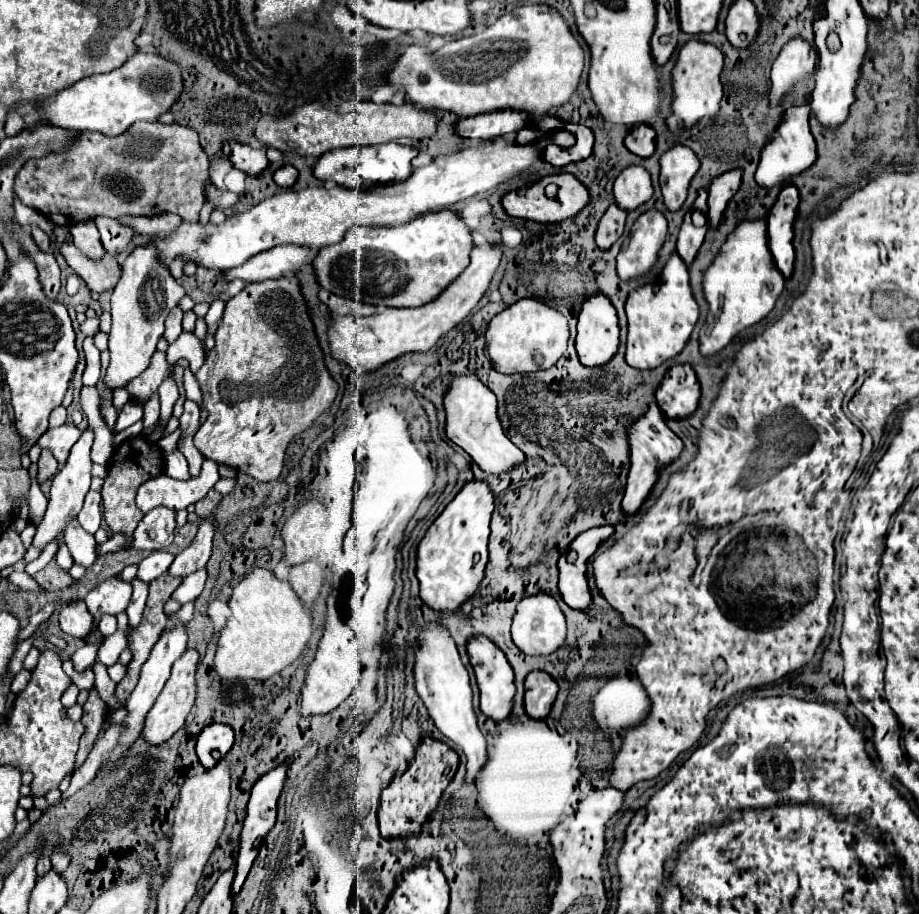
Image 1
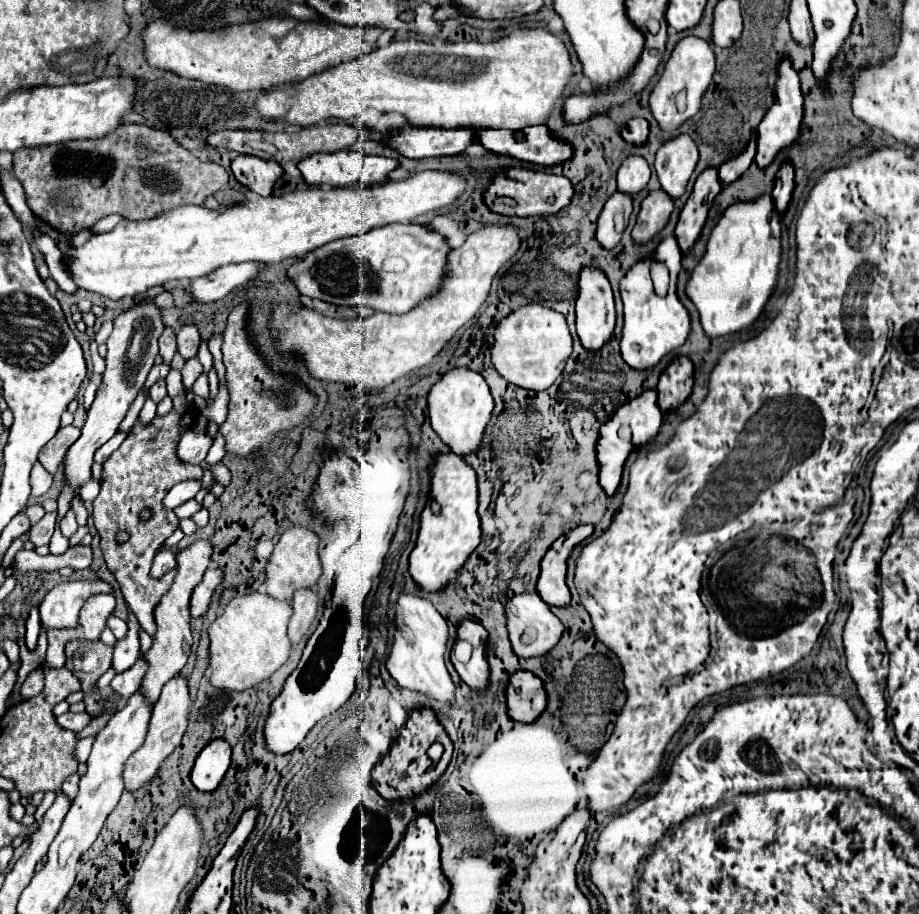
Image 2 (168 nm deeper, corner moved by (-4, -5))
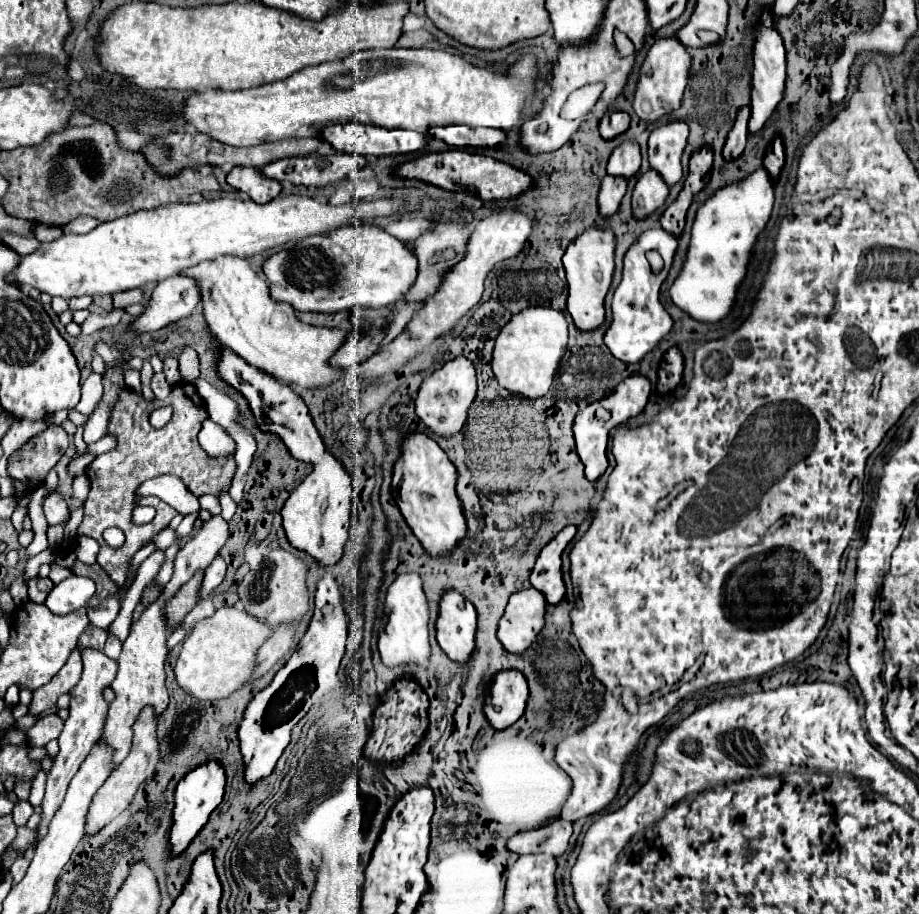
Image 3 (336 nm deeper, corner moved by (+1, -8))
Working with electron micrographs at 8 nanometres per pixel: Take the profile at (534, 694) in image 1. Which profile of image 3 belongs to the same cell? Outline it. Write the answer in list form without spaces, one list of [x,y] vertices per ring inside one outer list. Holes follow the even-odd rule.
[[[502,670],[494,676],[484,714],[496,730],[504,730],[520,720],[528,704],[528,682],[518,670]]]

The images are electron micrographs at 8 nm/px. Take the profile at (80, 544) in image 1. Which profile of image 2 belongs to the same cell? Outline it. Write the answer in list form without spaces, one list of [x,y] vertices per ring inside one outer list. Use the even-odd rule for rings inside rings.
[[[69,509],[67,515],[59,521],[59,529],[61,529],[61,533],[63,533],[65,537],[71,537],[71,535],[77,531],[77,521],[75,521],[73,509]]]

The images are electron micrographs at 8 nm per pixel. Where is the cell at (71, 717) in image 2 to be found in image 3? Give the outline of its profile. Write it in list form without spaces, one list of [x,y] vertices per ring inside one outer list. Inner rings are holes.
[[[46,714],[38,720],[34,728],[28,730],[28,742],[32,746],[46,746],[50,740],[56,740],[62,732],[64,720],[58,714]]]

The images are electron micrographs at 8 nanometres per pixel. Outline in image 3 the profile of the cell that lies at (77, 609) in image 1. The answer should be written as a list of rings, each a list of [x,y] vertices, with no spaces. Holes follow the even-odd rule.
[[[72,574],[70,578],[62,580],[60,584],[56,584],[52,588],[52,592],[48,594],[44,604],[48,606],[48,610],[52,614],[66,616],[66,614],[76,612],[78,608],[86,606],[88,600],[94,596],[94,592],[96,592],[94,580]]]

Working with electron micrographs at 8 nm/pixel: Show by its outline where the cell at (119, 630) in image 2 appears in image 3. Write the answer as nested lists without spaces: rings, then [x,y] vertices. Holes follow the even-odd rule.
[[[108,632],[108,642],[104,646],[104,654],[110,658],[118,658],[122,652],[122,640],[118,640],[112,632]]]

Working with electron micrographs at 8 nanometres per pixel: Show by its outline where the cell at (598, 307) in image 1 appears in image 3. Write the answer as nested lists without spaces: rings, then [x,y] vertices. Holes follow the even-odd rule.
[[[594,228],[584,232],[566,248],[562,262],[568,278],[568,312],[576,328],[582,332],[600,328],[606,320],[604,298],[614,272],[614,234],[604,230],[594,230]]]

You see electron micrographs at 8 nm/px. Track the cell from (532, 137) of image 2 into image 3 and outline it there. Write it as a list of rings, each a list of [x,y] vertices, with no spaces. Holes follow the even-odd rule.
[[[444,126],[430,128],[428,134],[444,140],[456,148],[496,148],[506,140],[506,134],[494,128],[468,128],[468,126]]]

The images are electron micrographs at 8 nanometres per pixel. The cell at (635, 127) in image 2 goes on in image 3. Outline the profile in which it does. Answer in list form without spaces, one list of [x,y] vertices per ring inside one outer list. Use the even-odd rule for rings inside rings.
[[[612,112],[600,120],[600,136],[604,140],[612,140],[624,134],[630,128],[630,114],[626,112]]]

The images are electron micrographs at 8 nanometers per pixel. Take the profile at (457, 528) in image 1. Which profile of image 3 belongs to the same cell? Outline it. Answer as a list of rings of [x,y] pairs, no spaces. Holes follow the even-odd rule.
[[[412,434],[404,440],[402,444],[402,458],[394,464],[394,478],[392,478],[392,488],[394,496],[398,496],[398,508],[412,528],[414,536],[422,544],[424,552],[428,556],[448,556],[454,552],[454,548],[464,540],[468,526],[466,526],[466,516],[460,498],[456,496],[456,480],[458,480],[458,470],[450,462],[448,454],[426,434]]]

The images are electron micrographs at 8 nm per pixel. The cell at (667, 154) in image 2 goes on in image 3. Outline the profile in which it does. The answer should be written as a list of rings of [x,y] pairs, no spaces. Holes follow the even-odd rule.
[[[672,122],[656,128],[648,140],[650,168],[656,170],[668,186],[682,180],[682,154],[688,142],[688,126]]]

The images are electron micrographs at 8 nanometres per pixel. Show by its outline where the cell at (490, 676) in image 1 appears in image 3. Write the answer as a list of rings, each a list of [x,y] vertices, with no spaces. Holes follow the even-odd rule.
[[[446,592],[440,600],[436,640],[456,664],[466,664],[476,650],[476,610],[458,592]]]

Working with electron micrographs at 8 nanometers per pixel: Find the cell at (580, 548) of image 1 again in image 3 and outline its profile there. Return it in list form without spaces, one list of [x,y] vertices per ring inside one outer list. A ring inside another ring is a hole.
[[[566,526],[554,540],[550,540],[532,570],[530,584],[544,594],[548,604],[558,604],[564,598],[564,580],[562,580],[562,552],[576,534],[576,526]]]

